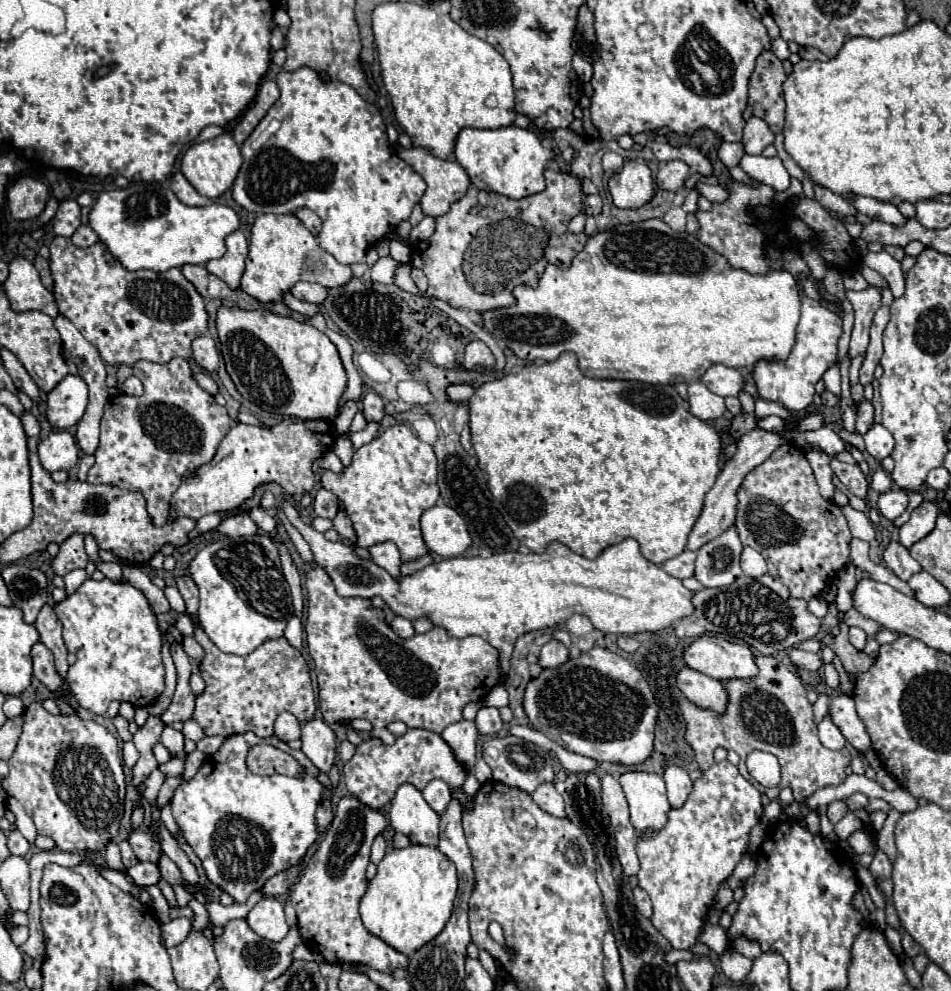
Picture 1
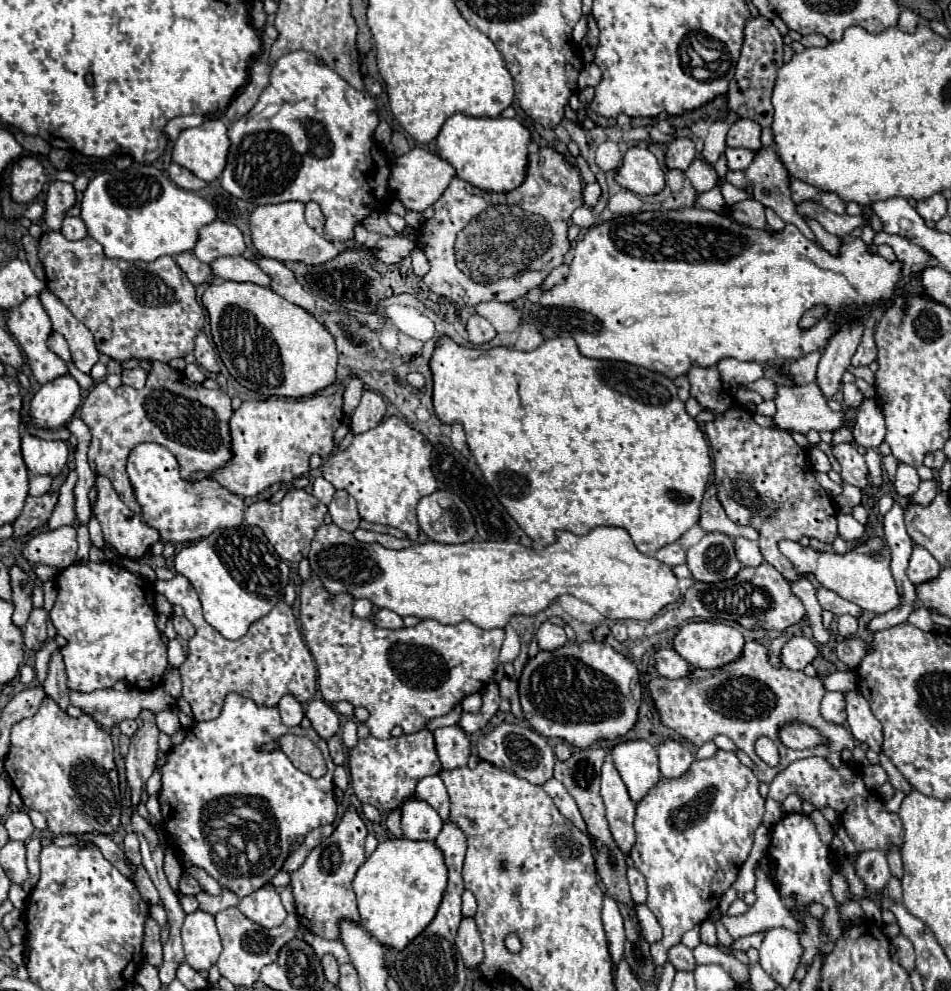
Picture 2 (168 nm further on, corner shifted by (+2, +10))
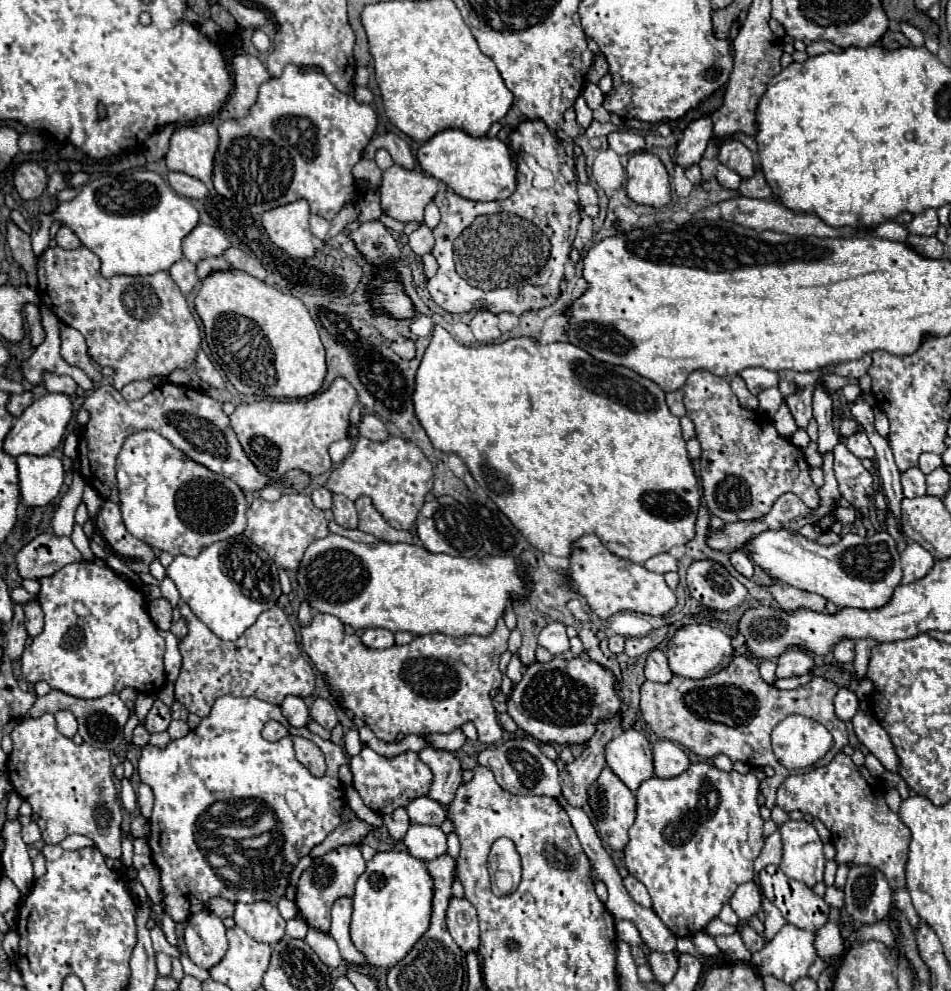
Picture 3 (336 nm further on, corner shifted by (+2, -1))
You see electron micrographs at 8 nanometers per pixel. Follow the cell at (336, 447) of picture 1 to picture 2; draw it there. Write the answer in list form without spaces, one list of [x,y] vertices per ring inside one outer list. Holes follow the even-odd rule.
[[[365,391],[363,397],[361,397],[361,403],[357,405],[357,409],[353,411],[351,417],[353,417],[351,427],[357,435],[377,427],[385,419],[385,401],[383,401],[383,397],[373,393],[373,391]]]

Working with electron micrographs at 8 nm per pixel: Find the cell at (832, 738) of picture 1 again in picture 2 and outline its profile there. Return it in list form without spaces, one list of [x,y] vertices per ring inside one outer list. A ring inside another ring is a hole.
[[[839,691],[825,693],[825,697],[821,701],[821,715],[827,721],[845,725],[845,719],[847,719],[847,715],[845,715],[845,693],[839,693]]]

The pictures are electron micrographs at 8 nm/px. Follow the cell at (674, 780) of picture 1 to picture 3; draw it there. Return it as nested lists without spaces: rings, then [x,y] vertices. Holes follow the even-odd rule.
[[[657,740],[653,744],[653,762],[657,778],[675,778],[689,768],[689,756],[683,748],[669,740]]]

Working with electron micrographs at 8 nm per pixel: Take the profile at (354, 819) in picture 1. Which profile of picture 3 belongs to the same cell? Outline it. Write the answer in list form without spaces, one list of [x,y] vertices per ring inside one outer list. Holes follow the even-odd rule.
[[[349,844],[349,846],[339,846],[331,852],[327,852],[323,858],[315,858],[311,862],[311,866],[301,874],[299,884],[297,884],[297,896],[295,896],[295,904],[301,912],[301,916],[305,918],[305,922],[321,932],[329,930],[331,924],[331,906],[337,898],[351,898],[353,896],[353,888],[355,888],[355,880],[365,872],[365,860],[363,854],[359,850],[357,844]]]

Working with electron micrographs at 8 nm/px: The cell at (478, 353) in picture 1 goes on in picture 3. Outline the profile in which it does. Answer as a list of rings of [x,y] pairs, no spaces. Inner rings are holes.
[[[479,310],[473,316],[473,320],[469,322],[469,326],[471,326],[473,334],[475,334],[475,340],[483,342],[483,344],[493,342],[493,340],[497,340],[501,336],[501,332],[497,328],[497,316],[491,314],[491,312],[485,312],[485,310]]]

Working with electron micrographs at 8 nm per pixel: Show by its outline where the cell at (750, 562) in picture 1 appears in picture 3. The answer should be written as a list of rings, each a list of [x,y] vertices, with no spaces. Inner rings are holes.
[[[733,550],[731,552],[731,564],[745,578],[751,578],[753,576],[753,562],[751,562],[751,558],[749,558],[749,554],[745,550]]]

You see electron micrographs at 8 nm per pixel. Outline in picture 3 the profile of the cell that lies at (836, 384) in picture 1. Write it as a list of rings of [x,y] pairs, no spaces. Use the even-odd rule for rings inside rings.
[[[859,430],[857,434],[853,434],[853,436],[849,436],[847,440],[845,440],[845,444],[847,444],[847,448],[857,456],[857,458],[875,458],[875,450],[873,450],[873,446],[871,446],[871,442],[869,442],[869,438],[867,438],[867,434],[863,432],[863,430]]]

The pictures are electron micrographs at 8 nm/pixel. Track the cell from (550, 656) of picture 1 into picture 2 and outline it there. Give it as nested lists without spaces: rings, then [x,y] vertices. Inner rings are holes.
[[[545,621],[537,631],[537,641],[543,651],[555,651],[557,647],[567,643],[567,635],[565,635],[563,627],[557,627],[557,625]]]

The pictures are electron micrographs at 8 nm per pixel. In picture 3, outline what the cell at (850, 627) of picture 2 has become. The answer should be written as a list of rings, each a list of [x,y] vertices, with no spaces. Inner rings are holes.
[[[841,640],[837,642],[837,646],[833,648],[833,656],[837,662],[853,662],[855,658],[855,640]]]

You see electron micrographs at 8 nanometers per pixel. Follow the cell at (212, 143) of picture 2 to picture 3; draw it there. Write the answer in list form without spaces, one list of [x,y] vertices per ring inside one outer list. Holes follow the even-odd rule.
[[[211,122],[181,126],[171,136],[171,146],[165,156],[167,168],[189,174],[207,186],[213,180],[213,158],[219,148],[219,134]]]

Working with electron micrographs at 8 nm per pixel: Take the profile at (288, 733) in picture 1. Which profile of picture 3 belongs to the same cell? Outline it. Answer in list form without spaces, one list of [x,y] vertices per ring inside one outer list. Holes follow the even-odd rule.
[[[287,696],[283,700],[283,704],[281,704],[281,712],[287,718],[287,722],[291,726],[295,726],[295,728],[305,726],[307,720],[309,720],[309,710],[307,710],[305,702],[301,698],[297,698],[297,696]]]

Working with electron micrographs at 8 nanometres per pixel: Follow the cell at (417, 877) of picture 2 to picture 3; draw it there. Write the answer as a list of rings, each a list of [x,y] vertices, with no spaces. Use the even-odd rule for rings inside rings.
[[[377,852],[371,862],[367,862],[367,870],[355,884],[351,940],[361,952],[365,952],[371,966],[393,968],[427,932],[433,886],[435,882],[425,860],[419,860],[409,852]]]

